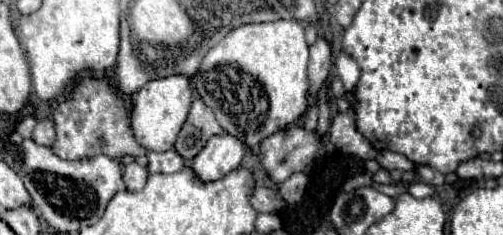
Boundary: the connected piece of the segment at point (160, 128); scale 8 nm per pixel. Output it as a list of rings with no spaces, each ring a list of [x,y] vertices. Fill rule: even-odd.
[[[169,75],[161,79],[147,81],[135,95],[133,95],[133,133],[141,147],[147,151],[169,151],[173,149],[173,143],[181,131],[181,125],[187,119],[191,101],[193,101],[193,89],[187,75]]]

